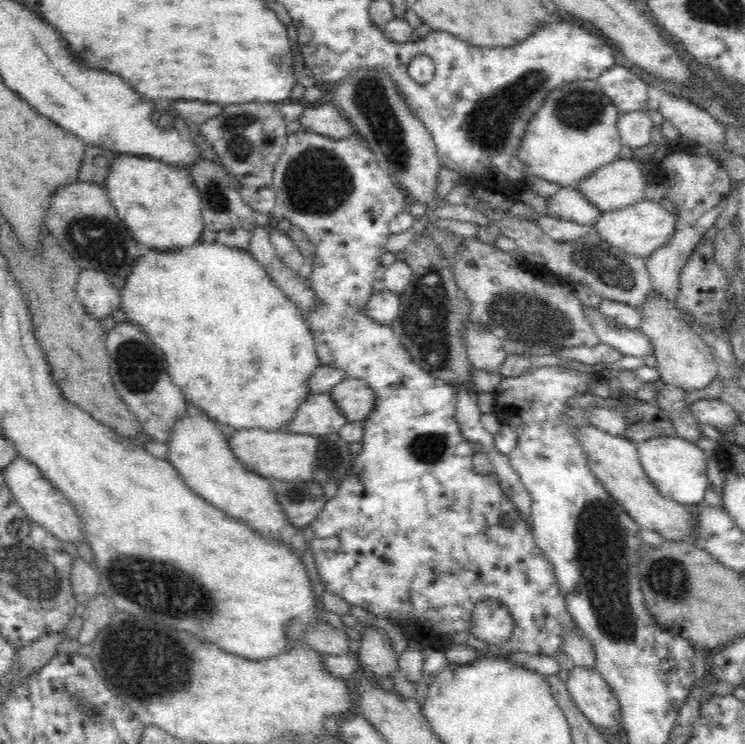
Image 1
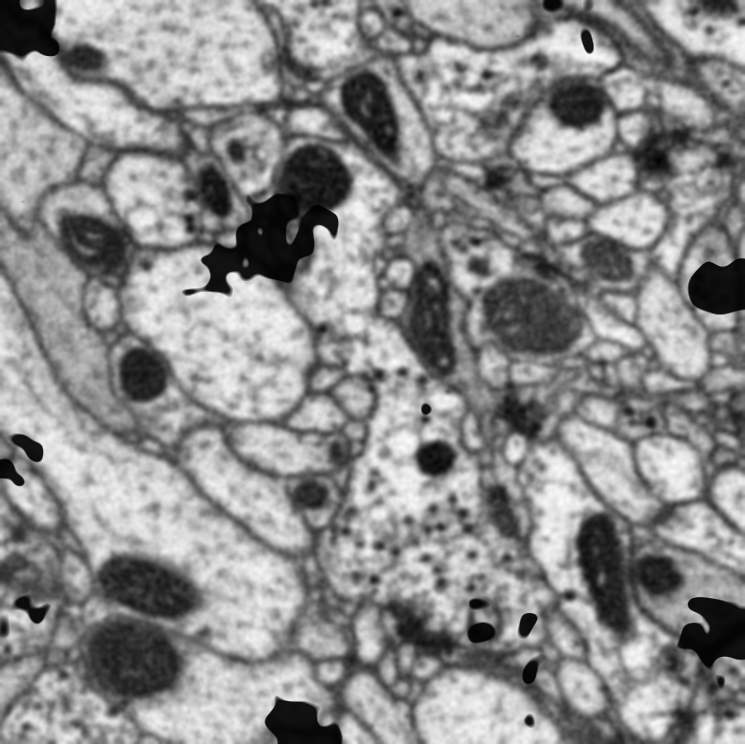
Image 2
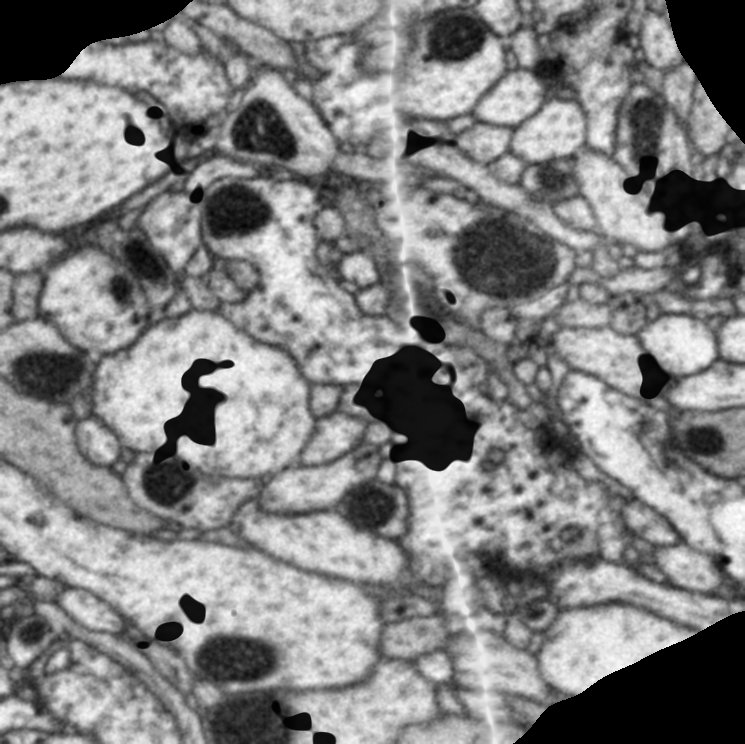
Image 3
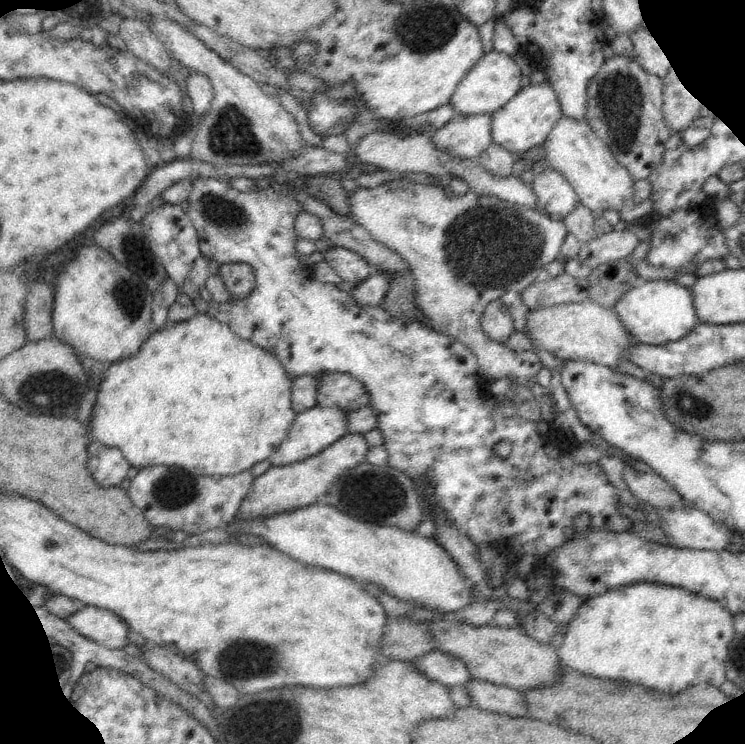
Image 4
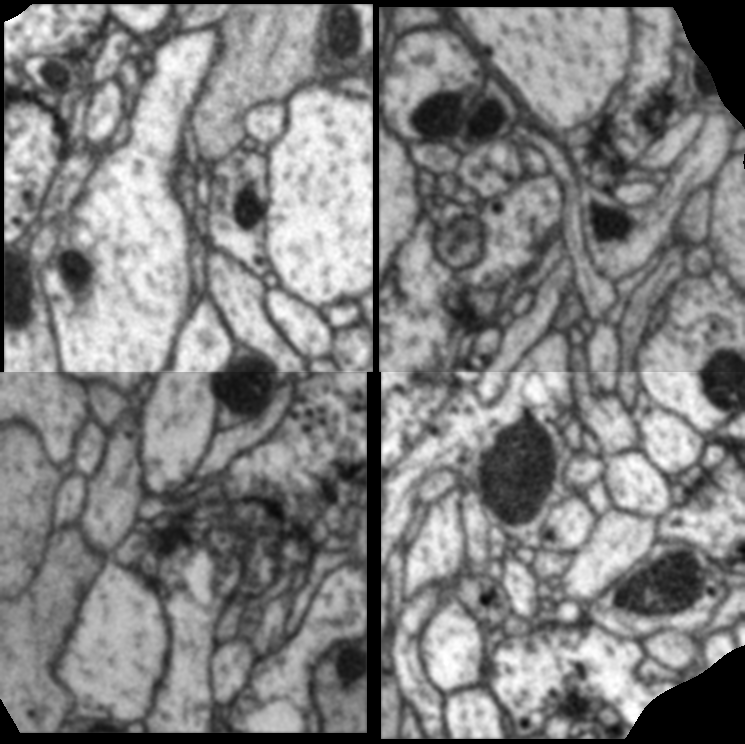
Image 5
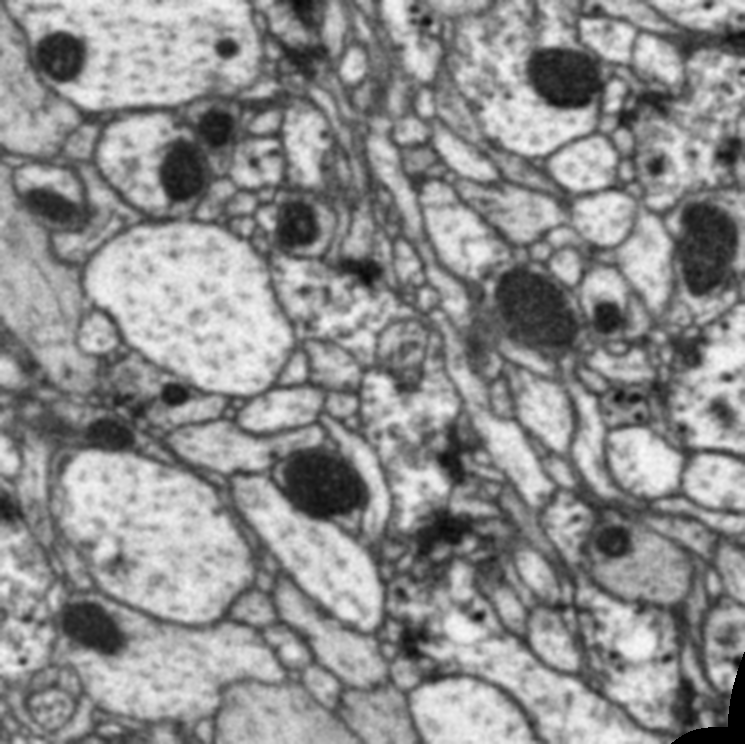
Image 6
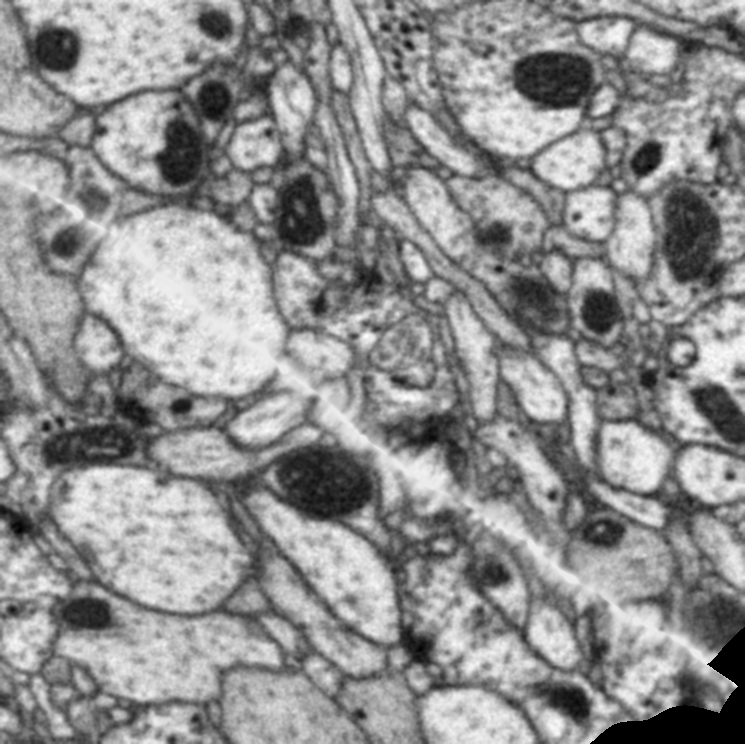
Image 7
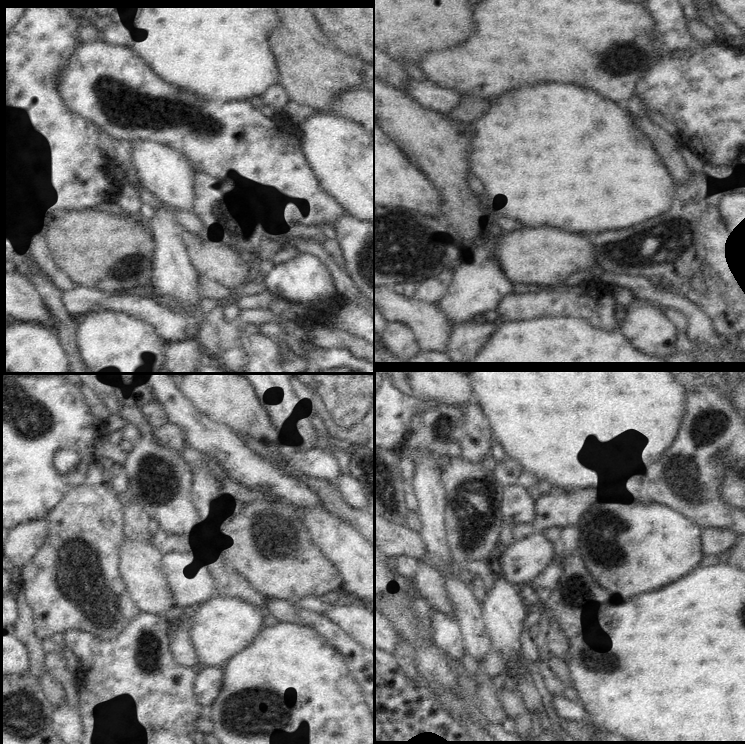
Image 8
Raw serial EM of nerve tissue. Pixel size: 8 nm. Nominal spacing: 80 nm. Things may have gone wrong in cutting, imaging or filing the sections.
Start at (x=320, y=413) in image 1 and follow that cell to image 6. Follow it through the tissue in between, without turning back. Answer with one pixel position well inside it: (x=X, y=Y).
(x=282, y=408)

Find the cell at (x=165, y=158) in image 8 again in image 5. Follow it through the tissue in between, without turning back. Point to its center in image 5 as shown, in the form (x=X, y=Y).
(x=230, y=663)

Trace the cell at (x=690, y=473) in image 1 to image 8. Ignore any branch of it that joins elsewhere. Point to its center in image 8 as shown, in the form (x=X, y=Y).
(x=119, y=349)

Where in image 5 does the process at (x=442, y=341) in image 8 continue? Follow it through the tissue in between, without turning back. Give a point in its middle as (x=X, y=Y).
(x=227, y=445)

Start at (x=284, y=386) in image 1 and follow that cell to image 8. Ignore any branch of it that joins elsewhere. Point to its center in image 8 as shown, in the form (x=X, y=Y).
(x=580, y=411)

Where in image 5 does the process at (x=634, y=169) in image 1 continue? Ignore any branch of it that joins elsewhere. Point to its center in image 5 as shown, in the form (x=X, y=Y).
(x=672, y=447)

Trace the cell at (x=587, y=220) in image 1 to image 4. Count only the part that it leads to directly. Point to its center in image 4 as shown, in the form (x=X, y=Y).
(x=464, y=135)

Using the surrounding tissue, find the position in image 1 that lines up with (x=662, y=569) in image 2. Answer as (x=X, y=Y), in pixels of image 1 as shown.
(x=663, y=566)

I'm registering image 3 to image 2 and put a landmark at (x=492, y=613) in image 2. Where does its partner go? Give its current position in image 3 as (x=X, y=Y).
(x=583, y=539)

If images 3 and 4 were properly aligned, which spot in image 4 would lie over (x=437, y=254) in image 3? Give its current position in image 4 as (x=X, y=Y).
(x=427, y=254)

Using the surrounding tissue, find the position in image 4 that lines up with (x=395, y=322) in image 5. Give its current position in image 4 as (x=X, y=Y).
(x=305, y=344)

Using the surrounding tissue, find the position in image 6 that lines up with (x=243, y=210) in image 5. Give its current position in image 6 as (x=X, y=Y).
(x=162, y=395)

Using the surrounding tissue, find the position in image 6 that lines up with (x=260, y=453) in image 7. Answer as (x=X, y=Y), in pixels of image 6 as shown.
(x=264, y=448)

